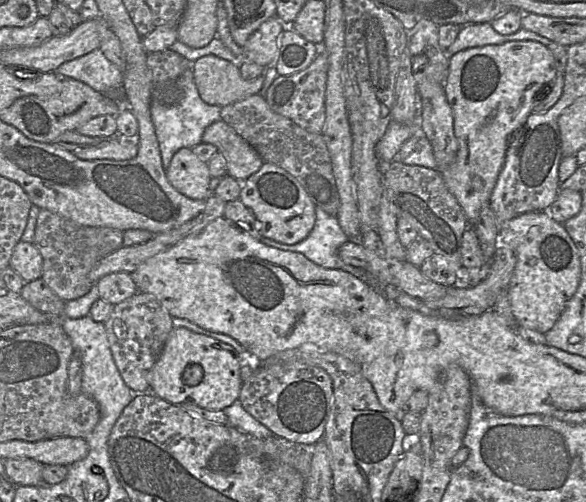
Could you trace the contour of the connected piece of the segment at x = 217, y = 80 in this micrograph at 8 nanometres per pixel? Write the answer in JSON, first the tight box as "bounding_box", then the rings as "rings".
{"bounding_box":[193,55,264,107],"rings":[[[215,55],[195,61],[193,73],[201,99],[209,105],[220,107],[258,94],[264,84],[263,76],[245,80],[239,67]]]}

